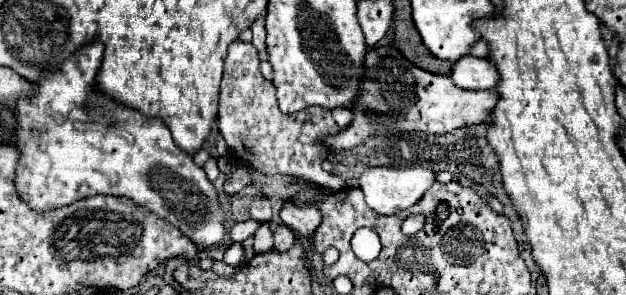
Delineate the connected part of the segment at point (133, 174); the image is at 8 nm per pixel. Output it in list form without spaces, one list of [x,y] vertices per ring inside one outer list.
[[[98,41],[82,47],[68,61],[64,61],[56,73],[46,75],[38,85],[34,85],[36,95],[32,99],[22,99],[18,103],[16,147],[22,157],[16,169],[16,189],[20,197],[36,211],[70,205],[80,197],[92,197],[96,193],[128,197],[154,211],[158,217],[168,219],[188,239],[192,239],[200,251],[208,249],[208,245],[220,243],[224,237],[224,209],[220,195],[208,181],[204,169],[192,161],[192,155],[186,155],[174,145],[168,127],[160,119],[146,121],[146,117],[138,111],[92,93],[90,87],[94,85],[94,75],[102,63],[102,51],[104,45]]]

